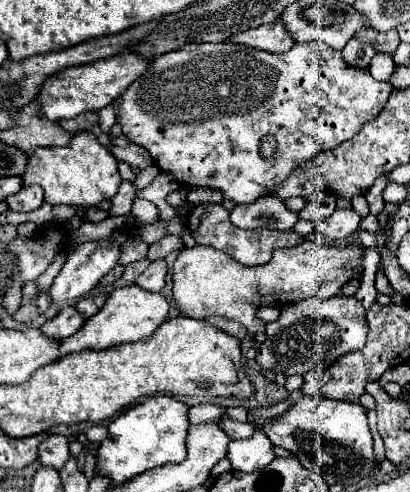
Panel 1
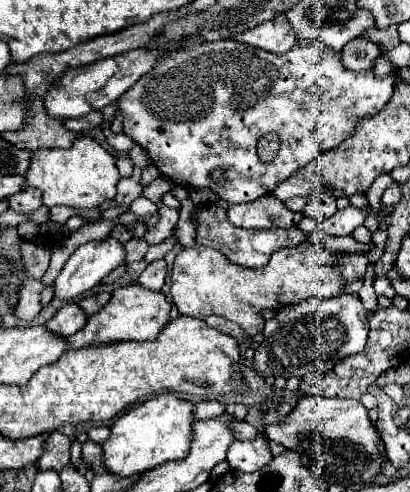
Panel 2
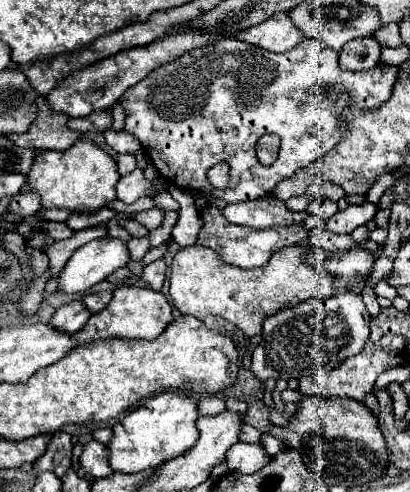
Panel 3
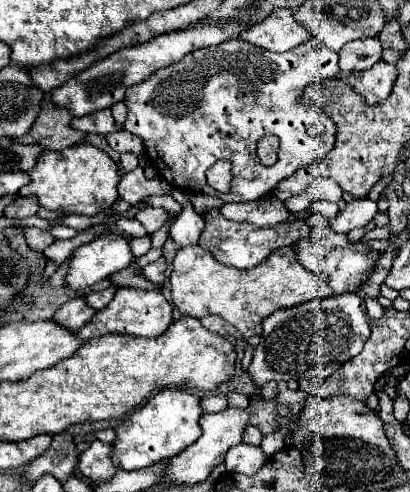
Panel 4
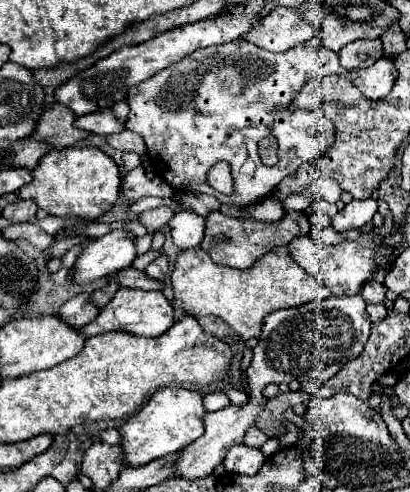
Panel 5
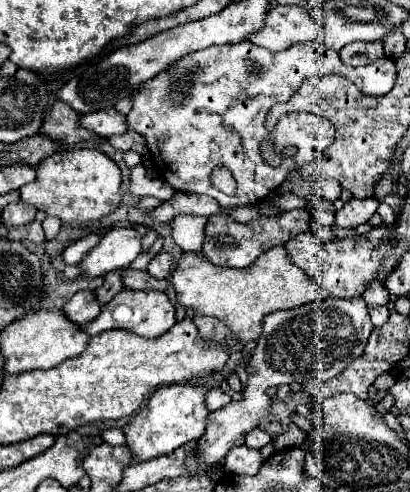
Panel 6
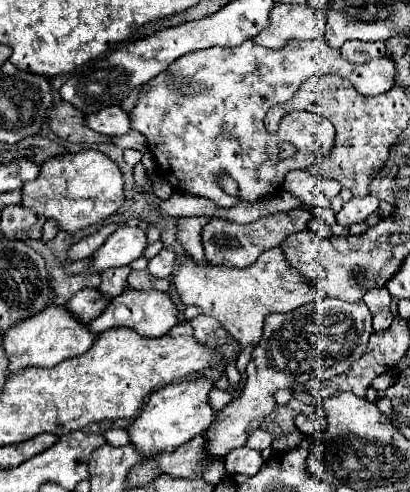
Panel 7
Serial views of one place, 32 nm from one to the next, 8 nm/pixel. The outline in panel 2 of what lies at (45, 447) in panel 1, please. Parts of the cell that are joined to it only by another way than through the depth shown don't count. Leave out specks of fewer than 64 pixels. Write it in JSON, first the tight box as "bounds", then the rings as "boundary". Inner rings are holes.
{"bounds":[38,432,70,472],"boundary":[[[52,432],[46,440],[44,454],[38,458],[38,470],[56,470],[62,472],[62,468],[70,462],[70,438],[62,432]]]}

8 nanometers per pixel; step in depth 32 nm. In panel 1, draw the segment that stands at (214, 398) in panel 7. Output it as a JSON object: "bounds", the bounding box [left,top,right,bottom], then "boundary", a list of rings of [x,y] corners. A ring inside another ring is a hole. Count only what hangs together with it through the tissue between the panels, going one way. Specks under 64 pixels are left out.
{"bounds":[190,404,224,424],"boundary":[[[196,404],[190,408],[190,424],[220,420],[222,416],[224,416],[224,408],[218,404]]]}

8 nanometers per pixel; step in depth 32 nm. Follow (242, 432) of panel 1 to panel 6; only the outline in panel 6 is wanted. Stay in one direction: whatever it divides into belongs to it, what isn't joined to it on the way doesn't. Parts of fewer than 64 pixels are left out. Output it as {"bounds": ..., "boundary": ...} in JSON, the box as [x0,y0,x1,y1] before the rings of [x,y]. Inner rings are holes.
{"bounds":[246,428,272,450],"boundary":[[[254,428],[254,430],[248,432],[248,436],[246,436],[246,444],[248,444],[248,448],[256,448],[256,450],[260,450],[260,448],[264,448],[264,446],[270,444],[270,442],[272,442],[270,434],[266,434],[266,432],[260,430],[260,428]]]}

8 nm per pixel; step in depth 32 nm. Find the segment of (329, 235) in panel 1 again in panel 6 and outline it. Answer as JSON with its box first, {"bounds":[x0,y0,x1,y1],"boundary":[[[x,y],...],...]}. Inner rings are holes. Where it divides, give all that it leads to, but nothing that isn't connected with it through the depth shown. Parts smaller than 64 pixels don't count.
{"bounds":[336,196,378,228],"boundary":[[[374,196],[370,198],[352,198],[344,204],[340,212],[336,212],[336,226],[340,228],[354,228],[358,224],[364,224],[370,220],[370,216],[376,212],[378,200]]]}

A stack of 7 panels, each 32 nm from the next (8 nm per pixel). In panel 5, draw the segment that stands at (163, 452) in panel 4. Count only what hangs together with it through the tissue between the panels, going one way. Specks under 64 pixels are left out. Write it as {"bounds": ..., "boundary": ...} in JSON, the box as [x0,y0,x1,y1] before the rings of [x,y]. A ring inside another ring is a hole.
{"bounds":[118,388,204,466],"boundary":[[[160,388],[144,406],[142,410],[132,416],[126,424],[122,424],[118,430],[124,436],[122,448],[124,448],[124,464],[126,466],[140,466],[148,464],[150,460],[174,454],[182,448],[186,448],[190,442],[198,440],[204,434],[204,404],[202,404],[202,392],[188,390],[188,388]]]}

